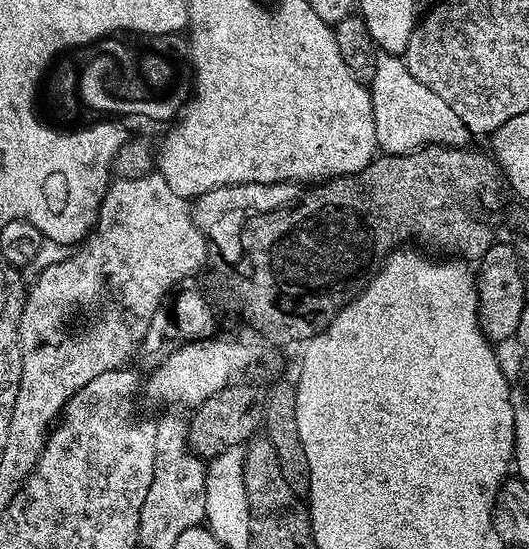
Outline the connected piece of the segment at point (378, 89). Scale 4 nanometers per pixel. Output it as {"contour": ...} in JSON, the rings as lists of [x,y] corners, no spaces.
{"contour":[[[378,52],[374,56],[370,75],[371,81],[367,86],[373,103],[374,131],[380,152],[385,155],[405,154],[427,145],[463,147],[468,144],[465,123],[461,123],[453,107],[449,107],[441,95],[414,79],[406,62],[398,54]]]}

